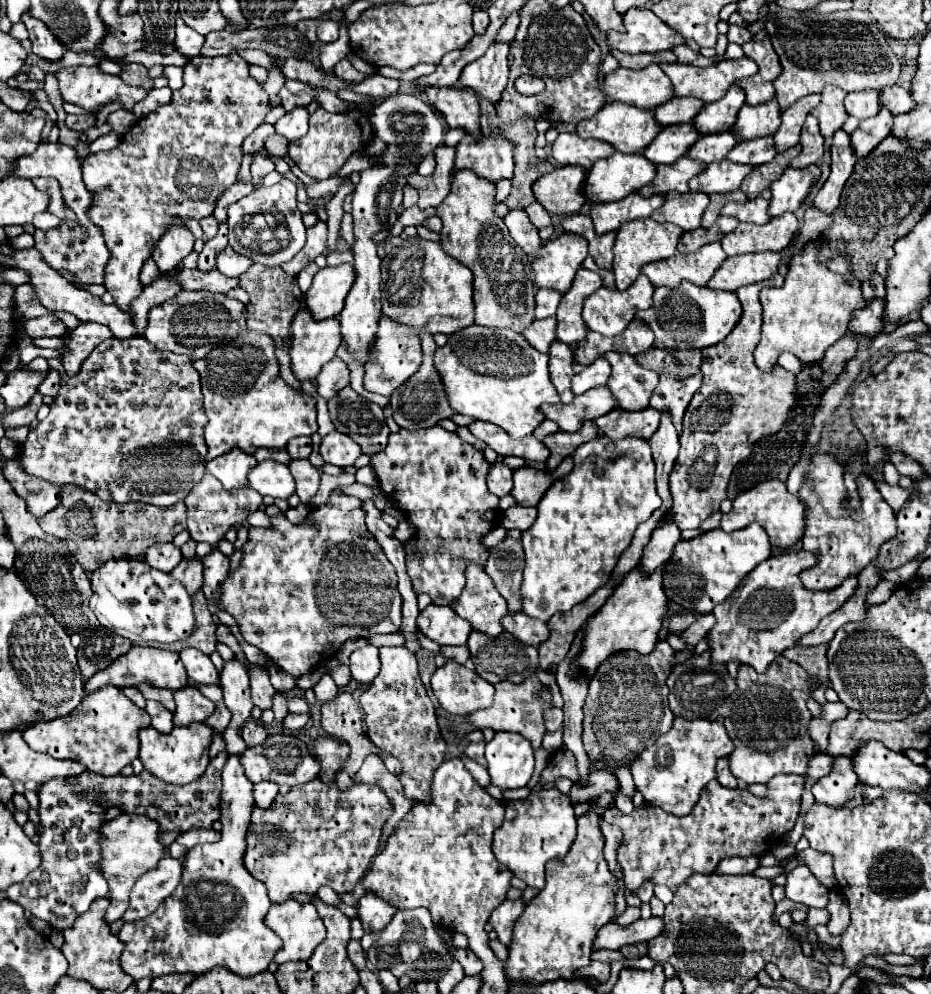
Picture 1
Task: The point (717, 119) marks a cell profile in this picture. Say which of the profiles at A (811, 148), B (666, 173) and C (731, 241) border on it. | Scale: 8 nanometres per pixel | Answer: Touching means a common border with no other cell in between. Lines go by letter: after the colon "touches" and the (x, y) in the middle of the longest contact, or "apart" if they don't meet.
A: apart
B: apart
C: apart

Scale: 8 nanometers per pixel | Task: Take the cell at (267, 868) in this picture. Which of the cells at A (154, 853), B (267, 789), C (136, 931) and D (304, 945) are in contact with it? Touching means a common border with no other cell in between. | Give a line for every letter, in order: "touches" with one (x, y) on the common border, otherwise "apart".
A: apart
B: touches (270, 805)
C: touches (244, 863)
D: touches (283, 902)

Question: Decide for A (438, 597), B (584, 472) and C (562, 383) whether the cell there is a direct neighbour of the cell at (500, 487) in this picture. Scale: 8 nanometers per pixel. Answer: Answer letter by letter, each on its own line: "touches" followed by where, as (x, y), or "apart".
A: touches (487, 486)
B: apart
C: apart

